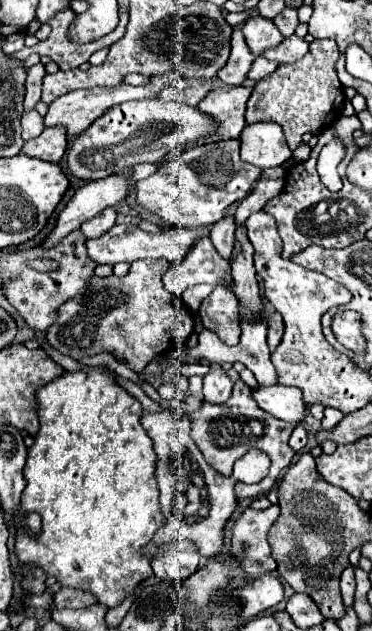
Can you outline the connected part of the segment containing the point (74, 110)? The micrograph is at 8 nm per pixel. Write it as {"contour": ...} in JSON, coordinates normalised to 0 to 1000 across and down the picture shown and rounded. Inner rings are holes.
{"contour":[[[449,114],[438,120],[406,120],[395,133],[384,136],[352,136],[352,133],[320,133],[320,136],[282,136],[282,139],[239,139],[239,143],[202,143],[185,146],[164,155],[153,155],[137,168],[132,177],[121,184],[121,200],[175,200],[185,216],[207,216],[223,206],[234,206],[266,184],[277,184],[293,171],[347,162],[347,158],[395,158],[395,155],[422,155],[427,146],[449,136],[470,136],[470,139],[508,139],[508,136],[535,136],[540,127],[497,127],[492,120],[481,120],[481,114]]]}

